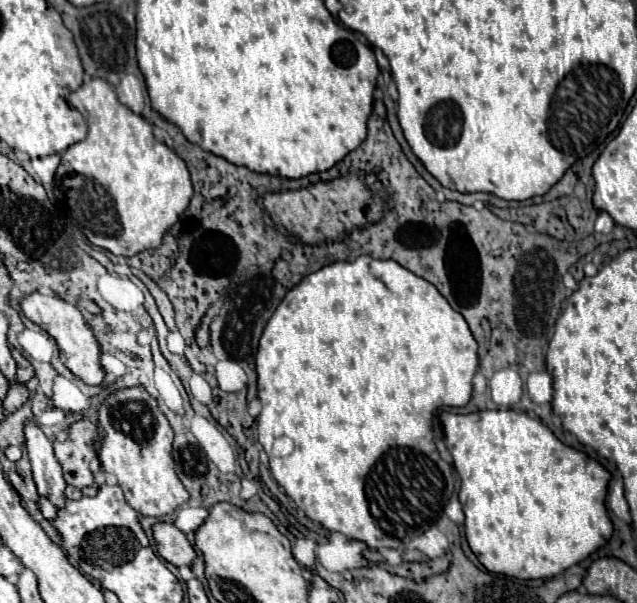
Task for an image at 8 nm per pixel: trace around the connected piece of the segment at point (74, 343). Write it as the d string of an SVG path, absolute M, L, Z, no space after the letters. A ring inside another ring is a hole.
M32 293L32 295L24 297L20 307L22 307L22 313L30 321L40 325L44 331L48 331L48 335L52 335L58 341L62 363L78 379L82 379L86 385L100 385L104 381L104 369L100 365L100 355L102 355L100 343L98 343L92 327L86 323L84 315L80 313L80 309L76 305L66 303L66 301L58 299L58 297L44 295L44 293Z

